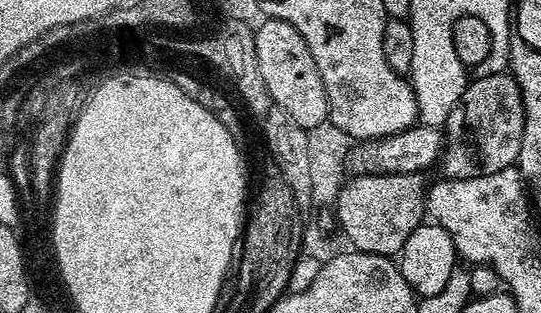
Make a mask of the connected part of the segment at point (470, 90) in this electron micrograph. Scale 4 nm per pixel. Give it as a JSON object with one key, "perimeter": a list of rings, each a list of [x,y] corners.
{"perimeter":[[[510,72],[501,74],[480,73],[479,78],[472,77],[453,112],[445,123],[445,145],[441,155],[441,172],[443,178],[476,178],[489,176],[493,172],[501,172],[505,168],[515,166],[519,161],[521,140],[525,132],[525,108],[521,88]]]}

